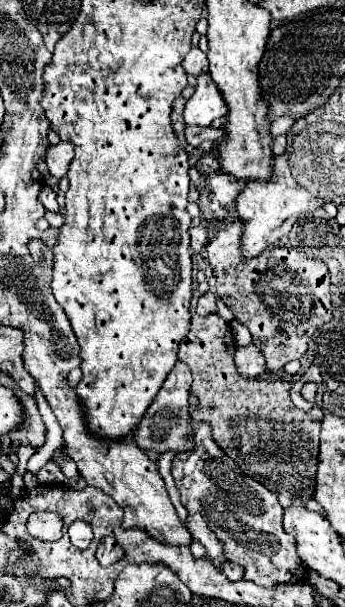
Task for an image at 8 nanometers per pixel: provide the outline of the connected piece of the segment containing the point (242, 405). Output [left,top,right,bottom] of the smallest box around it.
[178,313,322,507]

